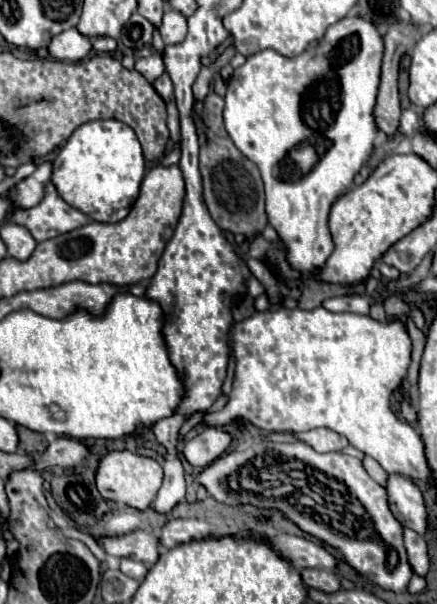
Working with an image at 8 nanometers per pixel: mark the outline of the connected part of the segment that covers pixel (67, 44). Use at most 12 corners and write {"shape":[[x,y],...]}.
{"shape":[[67,29],[47,45],[57,61],[81,61],[91,41]]}

